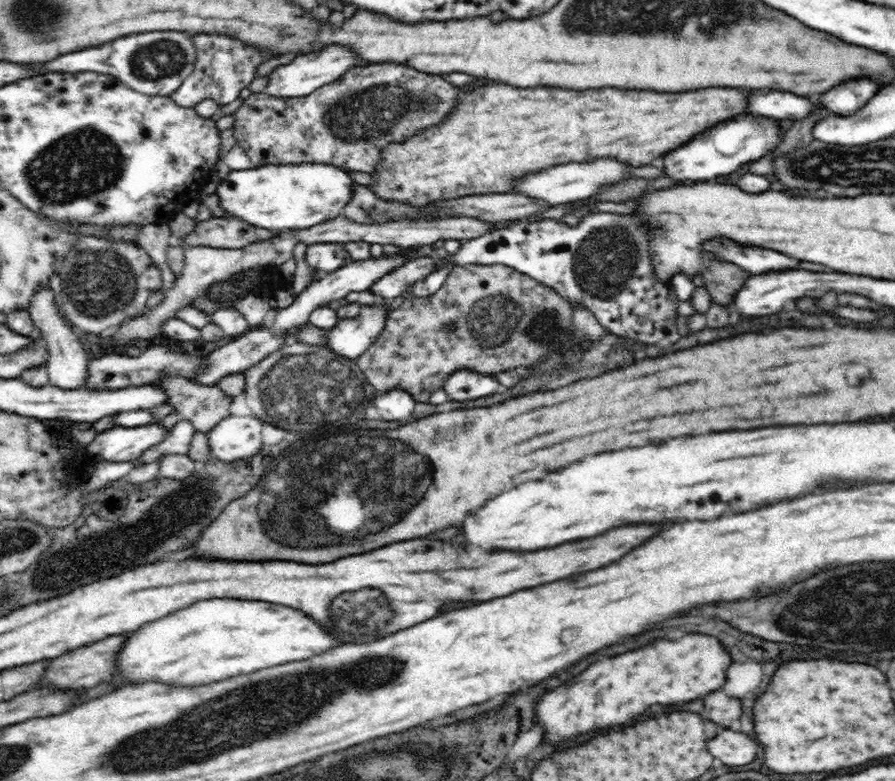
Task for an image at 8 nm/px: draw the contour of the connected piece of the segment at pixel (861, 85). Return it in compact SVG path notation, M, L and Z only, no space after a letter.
M848 80L815 96L828 112L846 116L860 110L878 92L878 84L872 80Z

